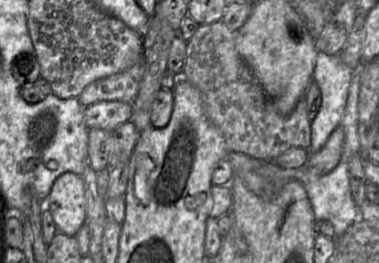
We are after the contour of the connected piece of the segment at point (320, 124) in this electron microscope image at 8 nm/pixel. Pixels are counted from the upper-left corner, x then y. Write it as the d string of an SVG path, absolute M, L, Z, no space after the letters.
M318 52L312 80L320 89L322 103L316 117L311 121L311 145L308 149L309 152L320 150L331 133L340 125L348 98L348 90L353 71L359 71L359 69L352 70L342 62L338 55L332 56Z

